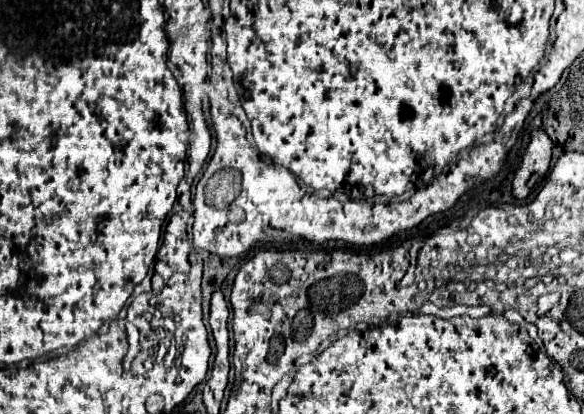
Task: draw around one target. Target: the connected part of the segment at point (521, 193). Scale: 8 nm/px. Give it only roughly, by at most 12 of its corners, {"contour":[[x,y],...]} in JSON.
{"contour":[[544,129],[530,133],[530,143],[512,179],[516,199],[550,167],[552,141]]}

